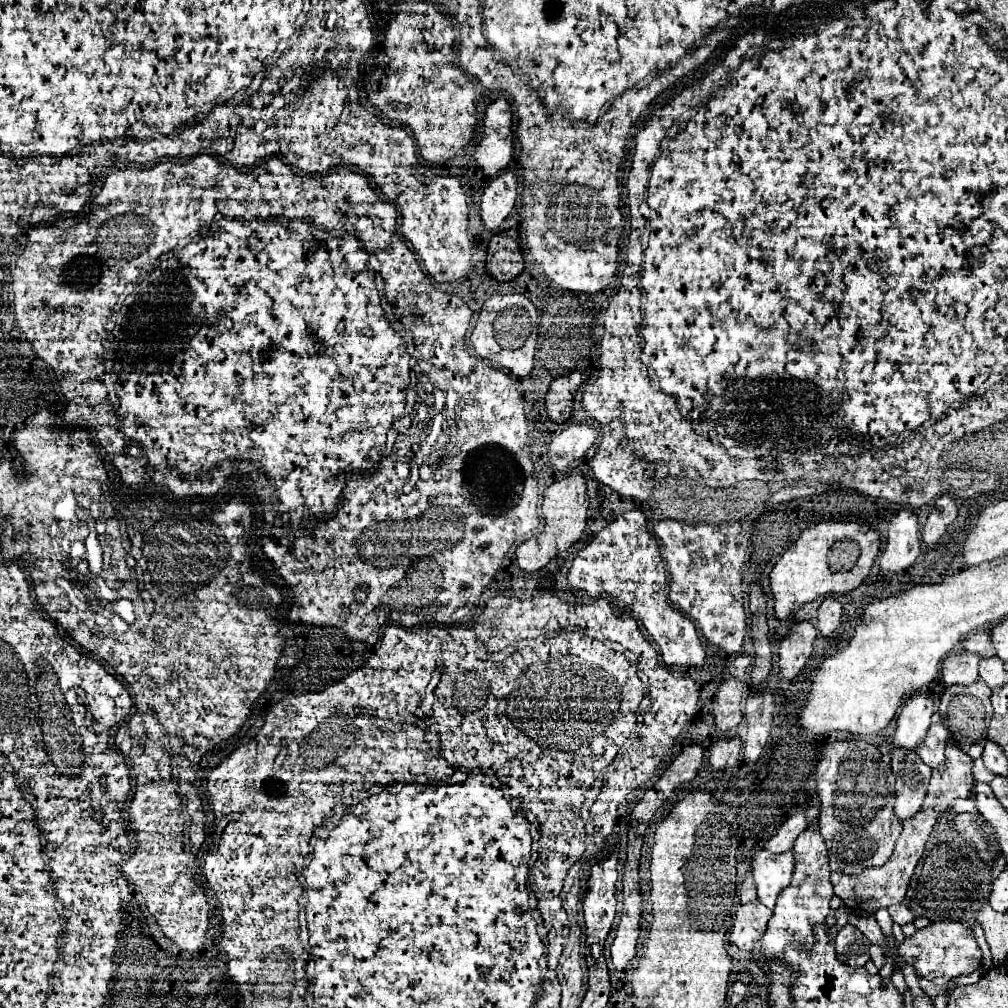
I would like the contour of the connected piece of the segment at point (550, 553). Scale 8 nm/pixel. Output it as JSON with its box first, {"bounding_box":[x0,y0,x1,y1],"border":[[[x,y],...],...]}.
{"bounding_box":[517,468,587,572],"border":[[[579,468],[571,470],[569,476],[553,482],[544,490],[539,505],[539,516],[541,516],[541,522],[537,532],[530,534],[527,542],[523,542],[517,548],[517,564],[525,572],[535,572],[543,568],[545,564],[549,564],[551,558],[559,556],[563,550],[575,544],[583,534],[585,522],[587,522],[587,486]]]}

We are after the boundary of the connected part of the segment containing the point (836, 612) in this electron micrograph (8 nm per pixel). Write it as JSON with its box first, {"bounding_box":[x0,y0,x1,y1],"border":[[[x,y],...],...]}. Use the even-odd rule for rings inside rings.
{"bounding_box":[817,598,841,636],"border":[[[825,598],[817,610],[817,628],[821,630],[823,636],[829,636],[841,620],[841,604],[835,598]]]}

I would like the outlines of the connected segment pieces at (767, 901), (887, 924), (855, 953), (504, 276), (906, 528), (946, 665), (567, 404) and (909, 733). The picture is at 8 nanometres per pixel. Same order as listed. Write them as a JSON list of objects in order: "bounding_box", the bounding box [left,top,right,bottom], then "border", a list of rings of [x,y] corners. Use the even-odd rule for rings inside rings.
[{"bounding_box":[751,850,793,908],"border":[[[757,850],[751,860],[751,872],[757,888],[757,898],[767,908],[775,906],[777,894],[791,882],[793,852],[773,854],[769,850]]]},{"bounding_box":[875,908,893,940],"border":[[[880,908],[875,912],[875,918],[886,938],[889,938],[890,940],[893,939],[892,935],[892,925],[893,925],[893,920],[888,913],[888,910],[886,908]]]},{"bounding_box":[835,924,871,968],"border":[[[847,924],[835,938],[835,952],[843,964],[859,968],[869,960],[869,944],[871,942],[855,926]]]},{"bounding_box":[487,228,525,282],"border":[[[511,228],[507,232],[495,234],[487,248],[487,272],[501,282],[509,282],[517,278],[523,272],[523,268],[525,260],[517,238],[517,230]]]},{"bounding_box":[881,510,919,570],"border":[[[899,510],[889,522],[887,546],[881,556],[883,570],[907,570],[919,556],[919,524],[911,510]]]},{"bounding_box":[943,652,981,684],"border":[[[951,652],[947,654],[947,658],[943,660],[943,682],[945,684],[973,684],[979,676],[977,676],[977,668],[979,668],[981,658],[969,652]]]},{"bounding_box":[545,372,585,424],"border":[[[571,372],[551,382],[545,402],[547,402],[547,414],[553,422],[565,424],[571,418],[573,398],[583,382],[585,382],[585,374],[581,372]]]},{"bounding_box":[895,694,933,750],"border":[[[913,694],[901,708],[895,730],[895,746],[917,750],[917,744],[923,740],[925,732],[933,722],[933,700],[929,694]]]}]

